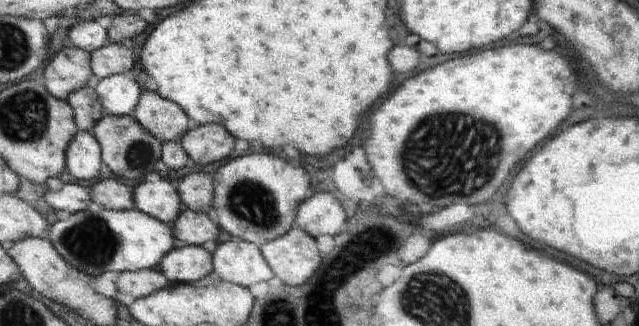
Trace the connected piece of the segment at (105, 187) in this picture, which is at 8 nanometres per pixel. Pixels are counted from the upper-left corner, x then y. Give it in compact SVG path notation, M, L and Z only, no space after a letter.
M110 178L101 180L88 188L92 203L110 210L130 210L135 208L130 186Z

